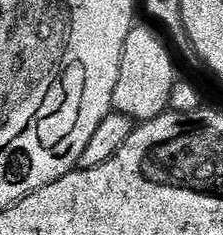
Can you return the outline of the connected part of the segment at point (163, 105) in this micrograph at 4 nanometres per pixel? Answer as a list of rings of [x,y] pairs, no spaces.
[[[132,27],[126,46],[122,46],[122,66],[118,70],[118,86],[114,86],[112,106],[133,122],[153,120],[169,111],[170,90],[174,90],[178,79],[176,64],[168,53],[165,37],[155,27],[152,28]]]

